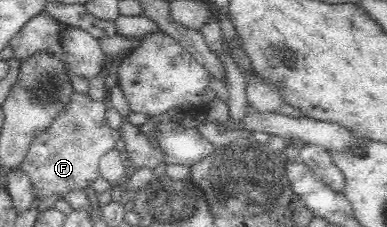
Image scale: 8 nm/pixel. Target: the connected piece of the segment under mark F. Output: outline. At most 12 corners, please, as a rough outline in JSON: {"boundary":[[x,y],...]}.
{"boundary":[[72,90],[17,168],[36,199],[90,187],[121,140]]}

